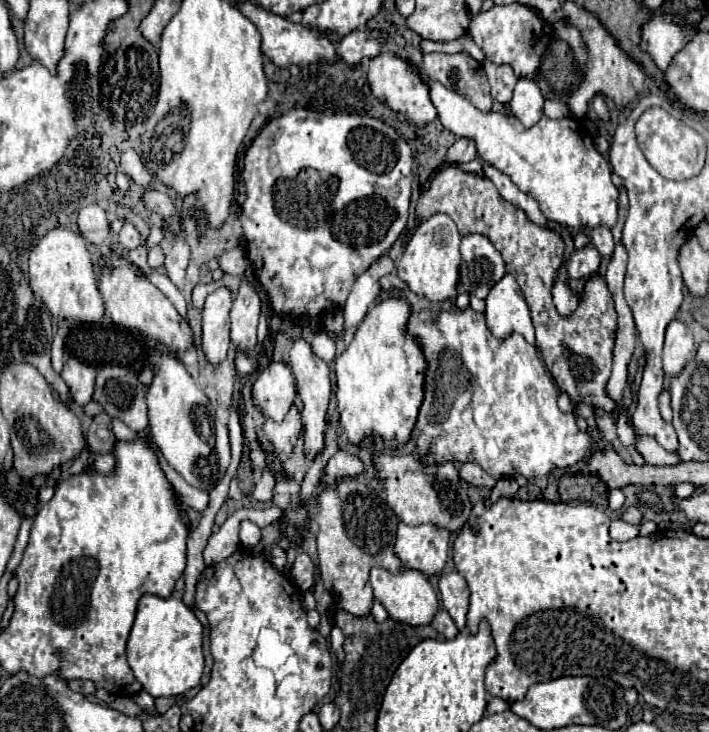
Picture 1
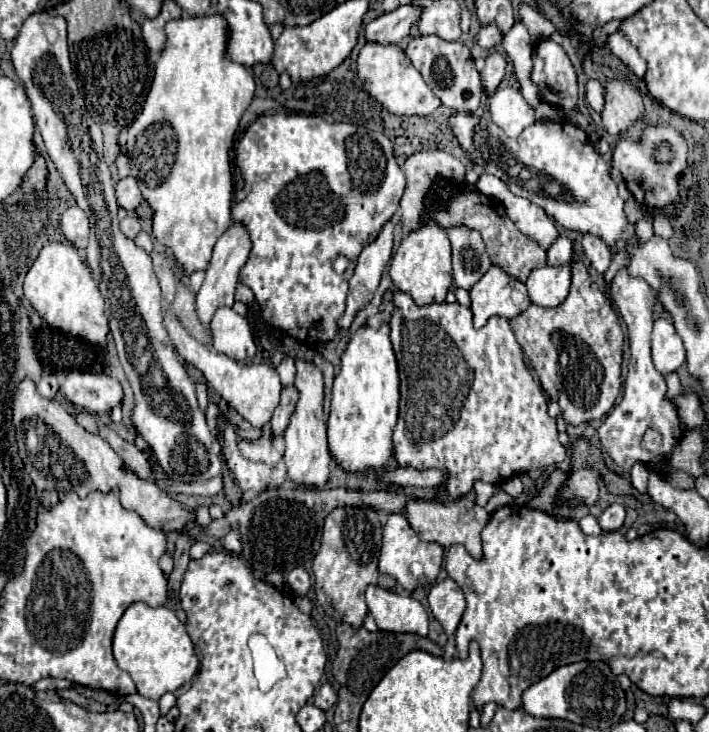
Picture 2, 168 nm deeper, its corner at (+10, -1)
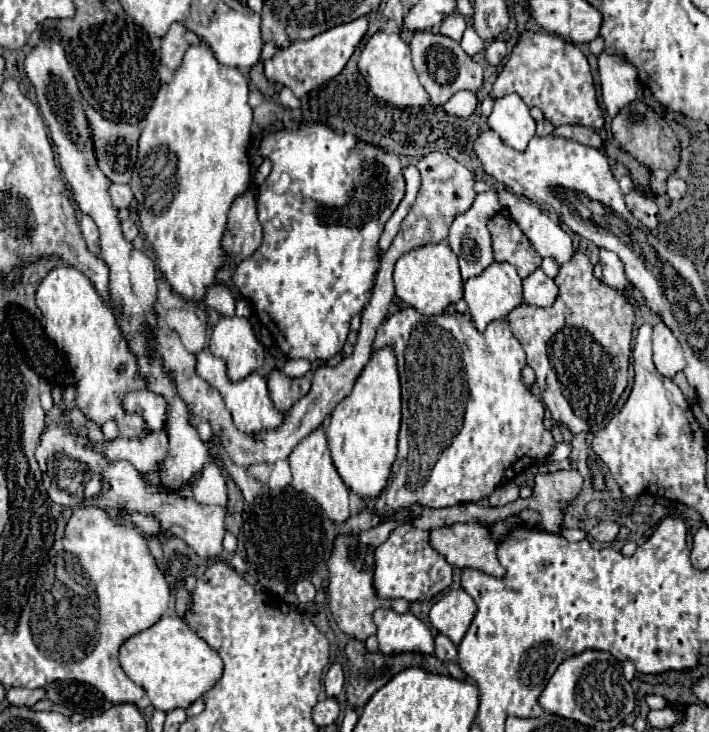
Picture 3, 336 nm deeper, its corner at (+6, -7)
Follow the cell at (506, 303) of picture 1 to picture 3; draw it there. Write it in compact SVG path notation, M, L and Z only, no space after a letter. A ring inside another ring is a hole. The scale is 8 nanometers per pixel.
M493 262L481 276L465 282L463 298L469 304L469 312L471 312L475 328L479 332L483 332L489 322L505 318L511 310L515 310L517 306L523 304L523 280L519 278L517 270L511 264Z

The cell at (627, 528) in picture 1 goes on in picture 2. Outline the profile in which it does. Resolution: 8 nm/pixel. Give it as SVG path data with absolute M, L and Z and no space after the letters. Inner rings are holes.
M593 514L583 516L583 518L579 520L579 528L581 528L583 534L591 534L591 536L601 534L601 526L599 526L599 522L597 522L597 518L595 518Z

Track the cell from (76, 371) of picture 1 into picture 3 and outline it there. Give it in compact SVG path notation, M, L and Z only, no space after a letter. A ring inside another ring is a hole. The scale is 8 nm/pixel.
M137 390L127 392L121 400L123 410L129 414L143 416L149 430L161 430L165 420L165 400L161 396L149 392L149 390Z

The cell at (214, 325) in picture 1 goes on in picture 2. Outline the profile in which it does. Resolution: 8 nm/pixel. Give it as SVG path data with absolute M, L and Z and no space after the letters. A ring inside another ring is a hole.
M231 222L231 226L223 232L223 236L217 240L215 248L213 248L213 256L211 256L211 262L209 262L209 268L207 268L207 276L205 276L205 282L201 286L201 290L197 292L197 298L195 298L195 306L197 306L197 316L201 320L201 324L209 326L211 322L211 316L215 314L215 310L219 306L231 306L235 304L235 286L237 286L237 276L239 276L239 270L245 266L247 258L249 258L249 252L251 252L251 238L249 238L249 232L245 228L245 224L241 222Z

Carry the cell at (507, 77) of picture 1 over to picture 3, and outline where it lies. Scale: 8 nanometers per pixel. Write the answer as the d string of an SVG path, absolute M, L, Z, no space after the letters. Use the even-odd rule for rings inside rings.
M501 40L491 42L491 46L487 48L487 60L489 60L491 66L499 66L499 64L503 62L505 54L507 54L507 50L505 50L505 42L501 42Z

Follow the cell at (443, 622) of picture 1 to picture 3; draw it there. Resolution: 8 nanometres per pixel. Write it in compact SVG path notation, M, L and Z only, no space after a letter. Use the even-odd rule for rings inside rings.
M443 634L435 638L435 656L439 660L455 660L457 658L457 646Z

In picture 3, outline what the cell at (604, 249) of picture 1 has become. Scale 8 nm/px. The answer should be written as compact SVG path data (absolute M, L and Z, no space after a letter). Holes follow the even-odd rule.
M601 248L599 250L599 262L603 266L603 282L607 286L611 286L611 288L625 288L629 284L627 278L625 278L625 272L621 268L621 260L613 252Z

